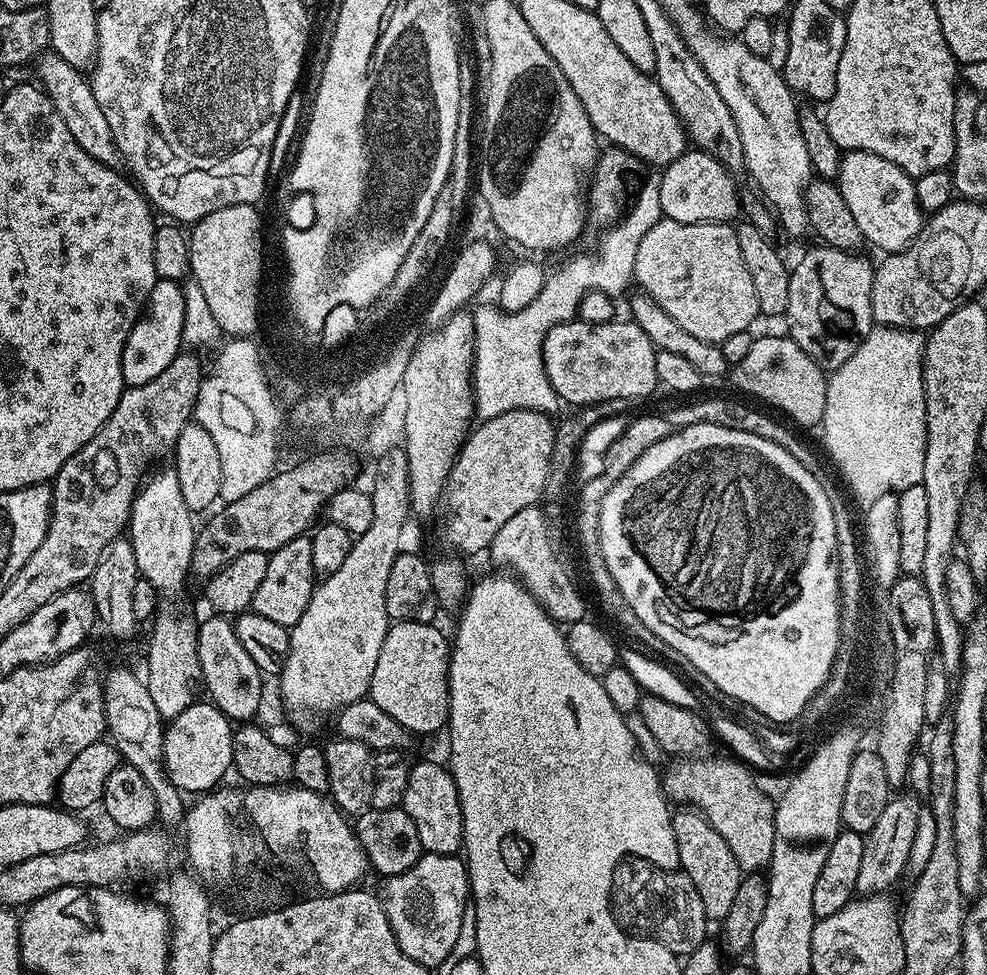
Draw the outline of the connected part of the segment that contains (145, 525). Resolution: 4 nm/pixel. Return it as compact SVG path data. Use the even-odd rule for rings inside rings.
M167 466L161 472L154 472L141 483L134 498L126 536L133 546L139 575L154 586L160 599L156 614L150 621L152 637L148 640L146 683L150 698L154 698L154 706L158 706L158 714L167 722L197 703L199 696L196 695L202 692L202 670L196 641L198 620L187 612L187 602L180 600L184 596L184 583L192 572L198 528L195 523L192 525L194 512L183 501L176 469Z

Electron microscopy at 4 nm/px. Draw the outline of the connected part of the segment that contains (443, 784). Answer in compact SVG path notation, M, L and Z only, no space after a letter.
M424 760L413 763L410 778L406 782L402 807L405 814L412 819L418 829L418 838L422 842L424 852L433 852L443 856L455 856L464 846L464 823L462 822L462 806L460 791L451 771L440 764L431 764Z

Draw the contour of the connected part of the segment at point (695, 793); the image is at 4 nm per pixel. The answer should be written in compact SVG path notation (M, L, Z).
M693 754L691 756L678 756L669 759L669 764L662 768L662 787L665 796L669 801L678 803L680 806L687 806L689 809L701 812L726 838L726 846L734 854L738 862L741 873L756 874L761 870L767 869L769 862L774 854L774 822L776 821L776 809L774 800L767 796L762 789L756 785L753 773L747 764L735 759L724 756L704 756L705 754Z

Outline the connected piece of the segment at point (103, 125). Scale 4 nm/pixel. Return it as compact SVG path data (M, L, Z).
M51 50L45 51L35 64L37 76L35 79L50 98L54 110L58 110L58 114L66 122L70 134L74 134L74 142L78 142L78 146L82 146L82 150L86 150L90 158L109 166L119 165L121 158L116 151L114 134L110 134L110 124L106 122L106 114L102 114L102 106L98 106L98 98L94 98L89 77L81 69L70 66L70 62L58 58L58 54Z

